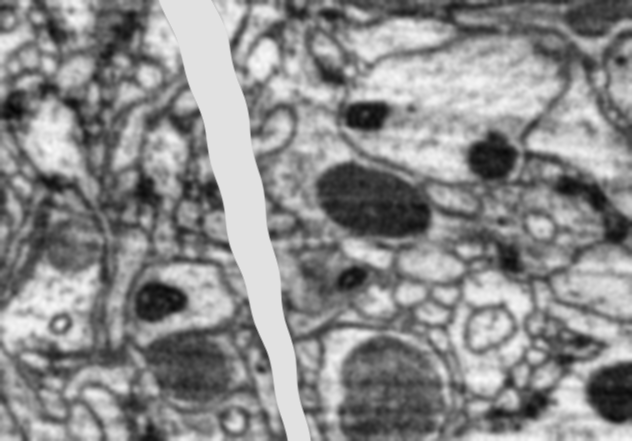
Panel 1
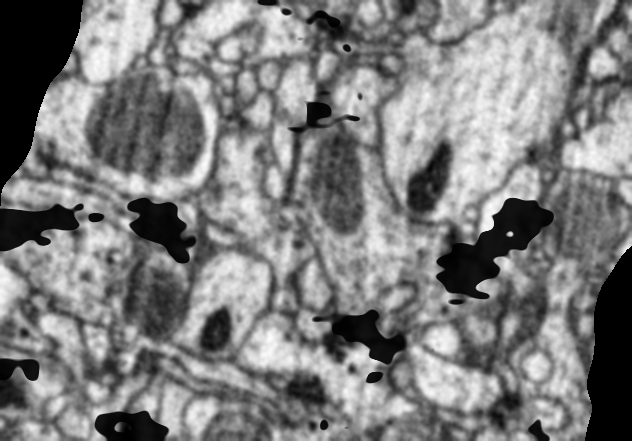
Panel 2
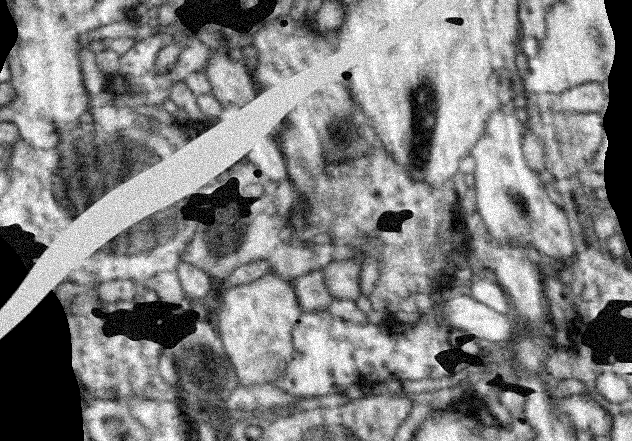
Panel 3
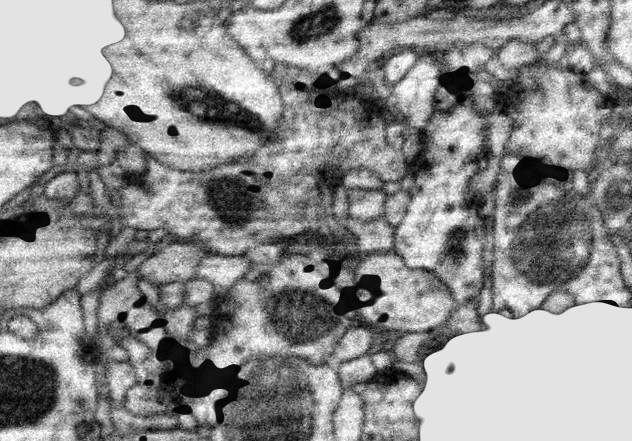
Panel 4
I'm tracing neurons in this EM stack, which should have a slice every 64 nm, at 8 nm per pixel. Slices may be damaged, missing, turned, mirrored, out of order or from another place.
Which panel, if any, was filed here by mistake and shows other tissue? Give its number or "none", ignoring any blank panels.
none

